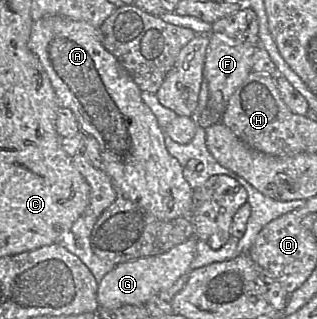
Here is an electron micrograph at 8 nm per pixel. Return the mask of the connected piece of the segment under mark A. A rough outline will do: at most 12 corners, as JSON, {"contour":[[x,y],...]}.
{"contour":[[34,21],[60,107],[119,197],[190,218],[194,189],[101,31]]}

